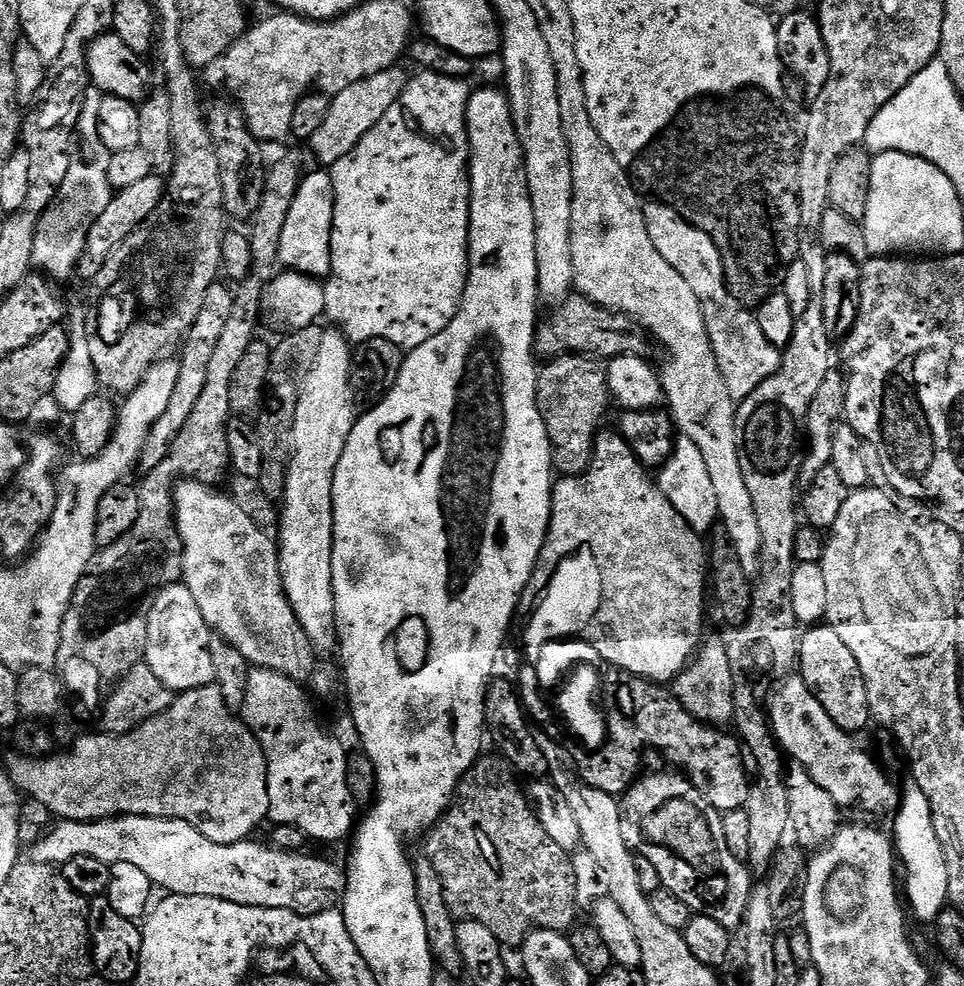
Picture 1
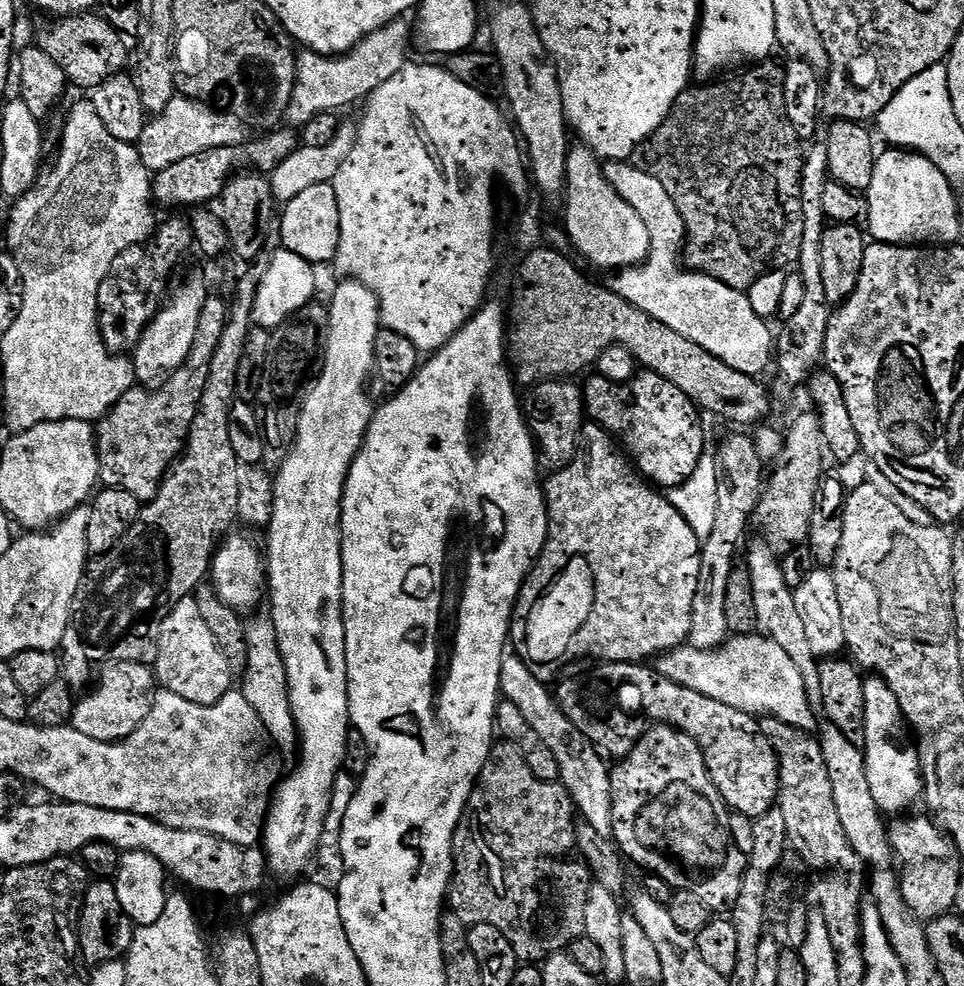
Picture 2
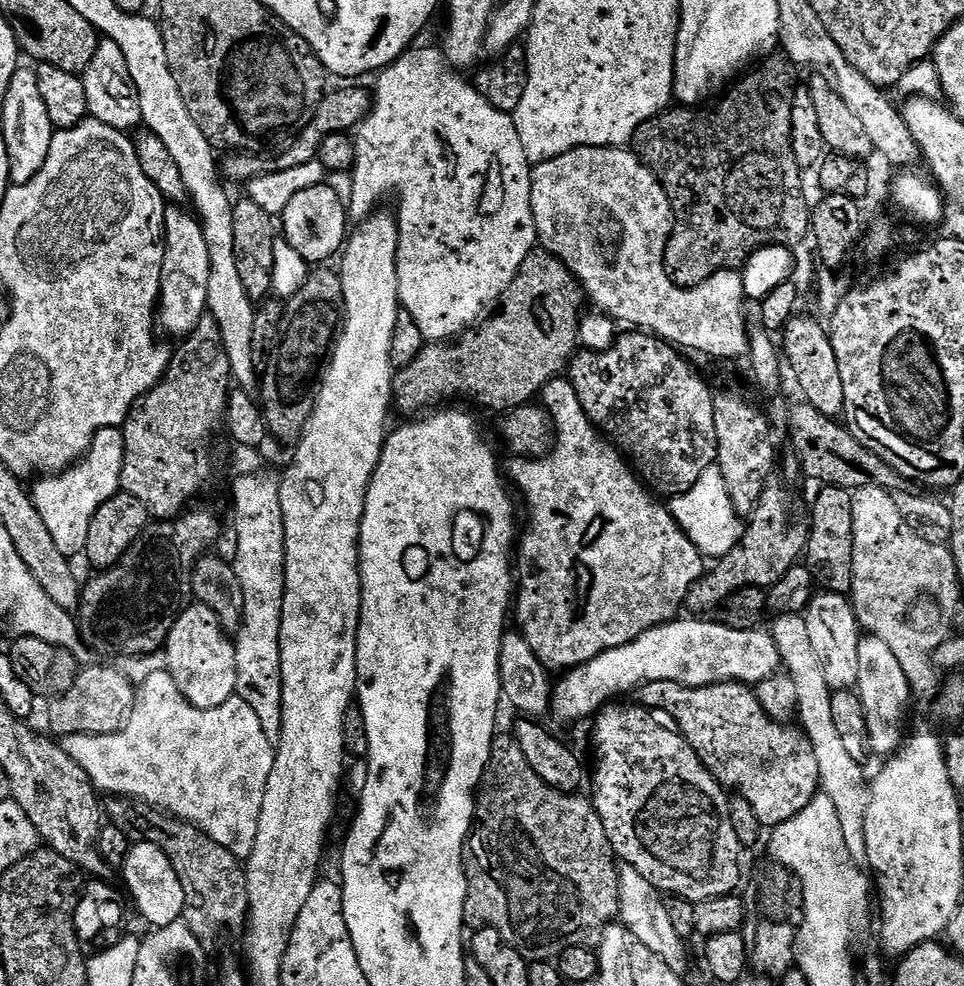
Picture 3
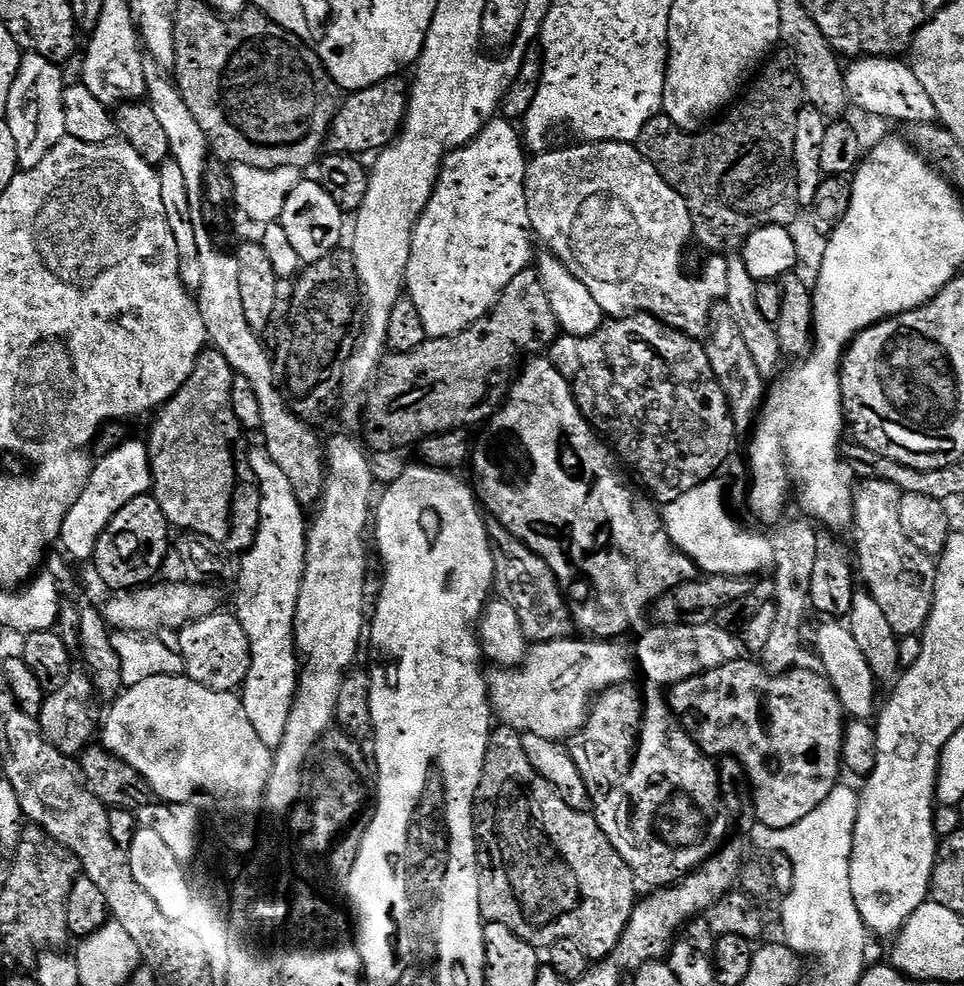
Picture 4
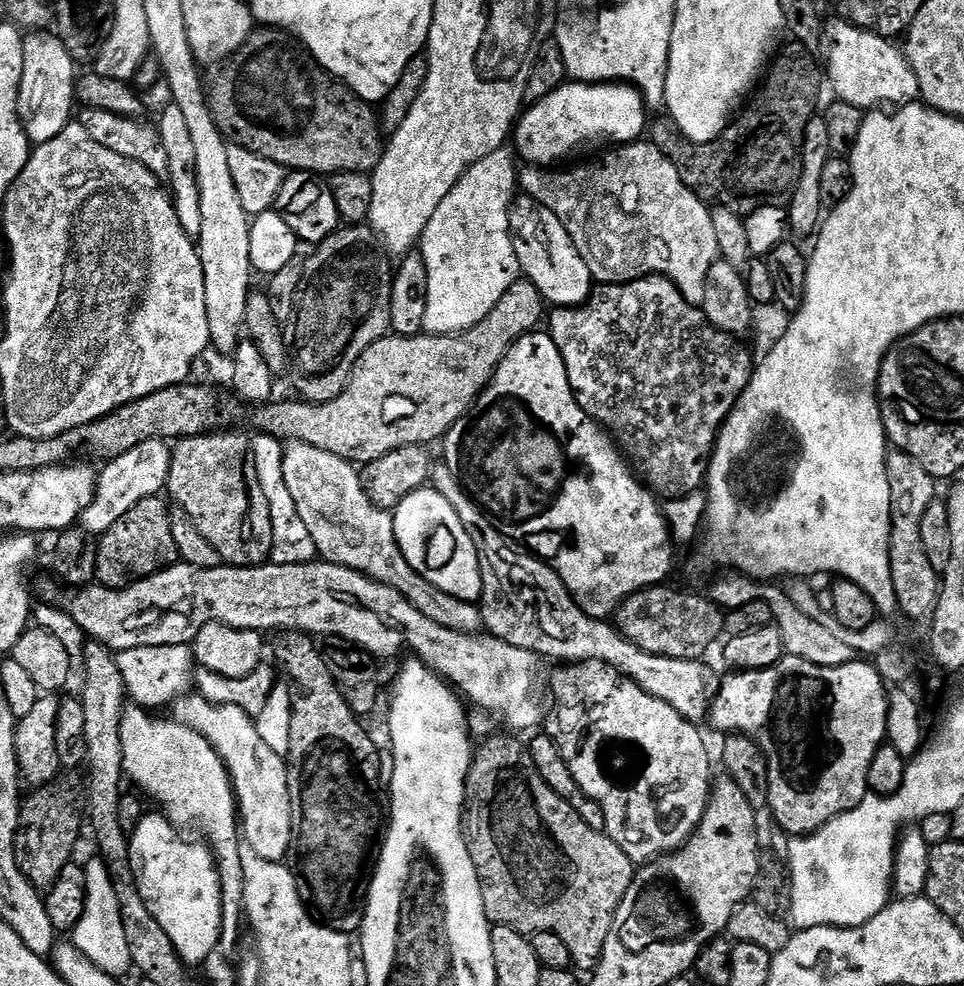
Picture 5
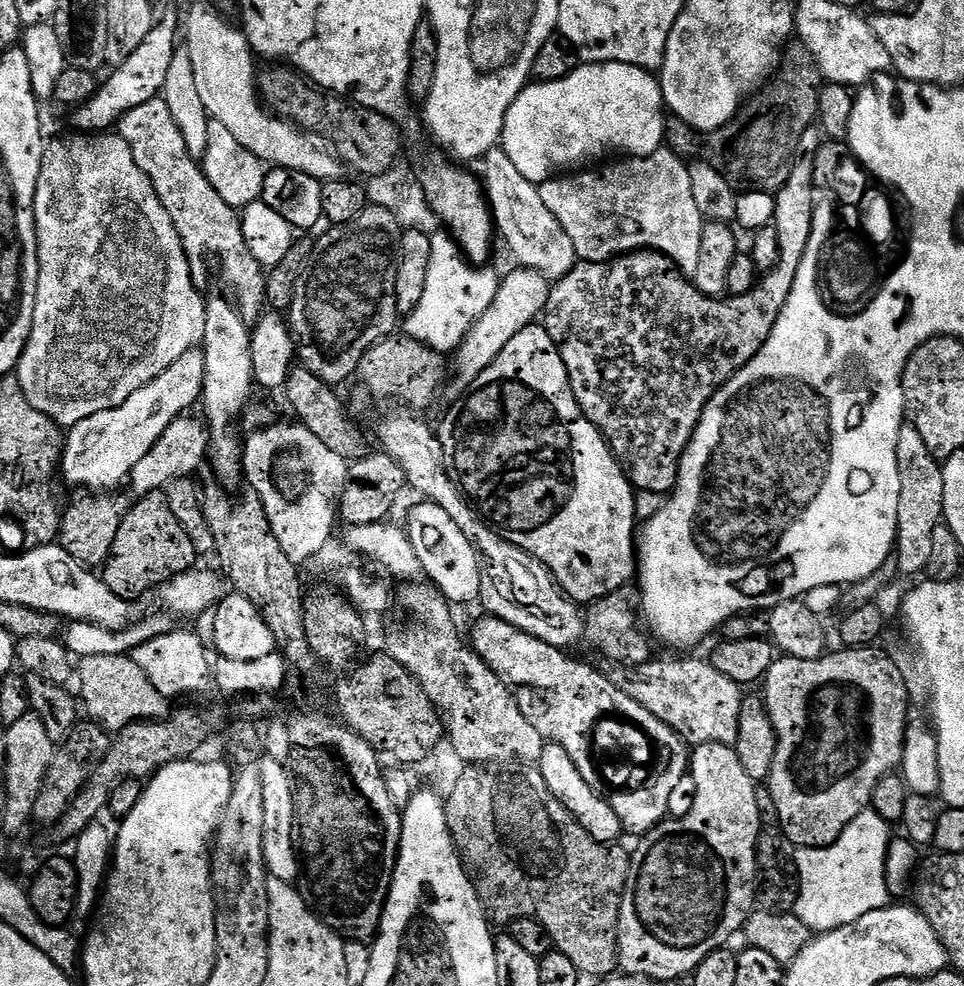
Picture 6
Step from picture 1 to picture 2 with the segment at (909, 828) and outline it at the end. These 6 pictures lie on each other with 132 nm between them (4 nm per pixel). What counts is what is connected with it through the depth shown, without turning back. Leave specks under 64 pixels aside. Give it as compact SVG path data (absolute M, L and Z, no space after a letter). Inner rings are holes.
M872 674L865 679L864 697L866 698L866 726L862 751L868 767L866 778L870 781L870 794L874 794L874 802L879 806L881 813L900 814L903 813L900 812L903 808L910 807L922 796L920 753L911 739L900 740L904 736L904 728L906 732L904 711L898 698L894 698L894 690L890 690L890 686L881 676Z

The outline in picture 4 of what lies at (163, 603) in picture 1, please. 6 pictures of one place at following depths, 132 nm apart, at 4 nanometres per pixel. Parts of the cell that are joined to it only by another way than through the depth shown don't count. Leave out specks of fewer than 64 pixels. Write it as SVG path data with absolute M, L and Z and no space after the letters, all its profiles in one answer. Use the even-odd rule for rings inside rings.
M218 610L213 616L196 620L179 629L178 651L185 662L186 674L204 688L219 692L236 692L243 685L250 670L250 642L246 630L231 611Z

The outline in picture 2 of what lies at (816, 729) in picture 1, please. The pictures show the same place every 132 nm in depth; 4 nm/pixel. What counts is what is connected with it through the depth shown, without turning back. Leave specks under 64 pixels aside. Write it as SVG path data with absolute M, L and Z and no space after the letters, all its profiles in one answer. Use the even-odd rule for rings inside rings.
M732 634L715 650L691 646L674 648L655 657L654 667L670 678L670 682L698 690L698 694L722 702L722 706L734 706L734 710L749 712L757 718L773 716L807 733L817 727L817 709L808 700L808 691L802 682L802 674L798 674L798 666L794 666L794 658L789 658L778 642L763 634Z

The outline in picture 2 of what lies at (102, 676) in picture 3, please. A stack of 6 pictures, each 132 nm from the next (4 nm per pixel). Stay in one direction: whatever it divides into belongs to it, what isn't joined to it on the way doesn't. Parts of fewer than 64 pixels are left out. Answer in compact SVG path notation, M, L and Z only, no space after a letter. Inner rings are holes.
M138 662L111 663L99 673L94 687L77 699L70 727L78 730L78 734L86 734L86 738L94 738L98 742L115 744L118 740L125 740L134 734L134 730L138 730L138 726L142 726L146 714L150 714L157 688L158 681L151 667Z

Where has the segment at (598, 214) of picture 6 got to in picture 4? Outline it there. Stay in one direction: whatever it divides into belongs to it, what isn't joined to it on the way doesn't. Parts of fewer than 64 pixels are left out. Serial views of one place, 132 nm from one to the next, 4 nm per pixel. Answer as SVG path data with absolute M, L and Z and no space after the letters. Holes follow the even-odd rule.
M613 140L595 142L576 142L573 148L556 148L533 155L528 160L528 169L524 179L526 190L526 206L530 210L532 231L549 244L551 251L561 258L571 258L574 254L574 222L582 218L582 214L602 208L602 204L610 204L610 192L614 192L620 200L624 198L630 210L636 214L636 220L648 232L648 240L662 240L668 248L686 248L692 236L694 218L686 206L684 196L678 194L664 181L664 176L656 169L651 160L647 160L636 144L623 144ZM720 254L713 256L716 257L705 266L700 280L691 280L687 276L685 273L686 262L674 264L672 288L662 286L662 292L650 288L650 292L654 294L654 301L648 298L648 288L640 286L632 274L628 278L624 278L624 280L618 280L618 282L604 282L602 280L602 284L596 286L592 293L594 298L598 298L598 306L602 306L602 310L609 317L615 318L627 312L635 314L641 310L656 309L661 317L671 318L670 323L673 328L687 332L689 336L700 338L705 335L706 329L709 327L713 304L717 303L725 295L727 286L728 261L724 256L720 257Z

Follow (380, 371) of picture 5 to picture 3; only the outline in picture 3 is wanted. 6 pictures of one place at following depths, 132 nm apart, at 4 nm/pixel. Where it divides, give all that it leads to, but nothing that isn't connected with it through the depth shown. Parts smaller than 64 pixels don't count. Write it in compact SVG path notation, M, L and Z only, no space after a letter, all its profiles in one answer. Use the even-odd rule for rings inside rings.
M543 250L532 251L526 262L522 262L514 282L510 282L508 289L500 296L500 312L493 311L487 318L481 319L460 335L453 336L451 340L425 343L418 358L393 375L392 399L395 407L400 407L401 414L408 416L404 418L412 418L445 402L464 402L460 400L469 400L480 408L489 408L495 414L533 403L543 393L544 387L567 369L578 351L582 315L580 296L582 289L576 277L557 256L551 256Z

